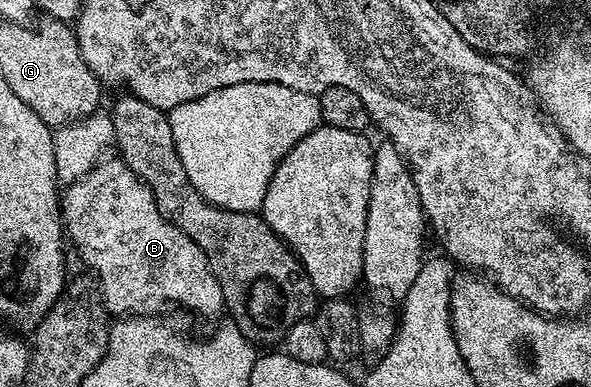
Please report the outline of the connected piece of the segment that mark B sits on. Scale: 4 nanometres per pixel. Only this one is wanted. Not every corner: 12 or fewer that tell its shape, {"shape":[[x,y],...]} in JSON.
{"shape":[[122,159],[62,192],[113,317],[216,316],[206,254]]}

